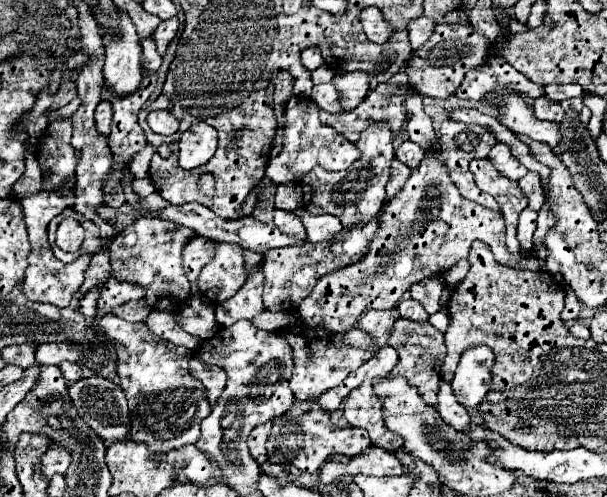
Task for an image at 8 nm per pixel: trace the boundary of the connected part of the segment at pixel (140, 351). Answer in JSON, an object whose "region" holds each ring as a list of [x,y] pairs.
{"region":[[[103,314],[99,318],[99,326],[105,330],[107,338],[125,346],[125,350],[119,352],[117,374],[121,374],[119,386],[125,392],[131,416],[135,416],[131,420],[131,440],[149,444],[151,454],[161,454],[161,452],[167,452],[167,450],[173,450],[185,444],[195,444],[201,434],[199,424],[211,412],[211,408],[209,408],[203,384],[189,374],[189,350],[183,346],[175,346],[167,340],[159,340],[145,328],[143,322],[133,324],[115,314]]]}

